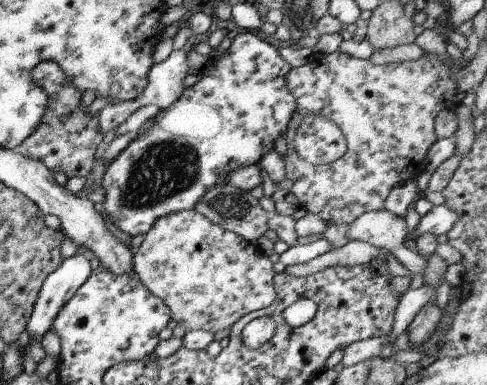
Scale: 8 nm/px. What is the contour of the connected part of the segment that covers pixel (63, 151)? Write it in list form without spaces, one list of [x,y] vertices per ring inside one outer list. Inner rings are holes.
[[[40,61],[33,66],[29,77],[47,95],[47,110],[43,113],[37,129],[25,137],[16,147],[23,157],[41,161],[51,173],[61,171],[65,177],[87,177],[93,163],[93,153],[101,143],[103,133],[99,133],[97,114],[90,115],[87,106],[80,105],[81,91],[77,91],[54,61]]]

